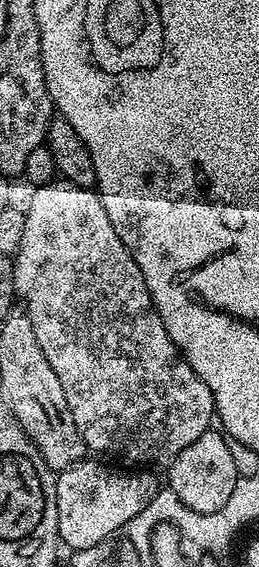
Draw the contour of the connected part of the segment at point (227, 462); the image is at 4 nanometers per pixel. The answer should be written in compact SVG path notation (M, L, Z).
M209 429L201 433L193 445L185 445L185 449L181 449L181 453L177 453L177 457L169 464L169 490L177 493L179 500L193 509L193 513L217 513L217 509L222 509L225 501L229 501L241 478L237 461L233 461L233 453L229 453L227 441L228 436L222 430Z

